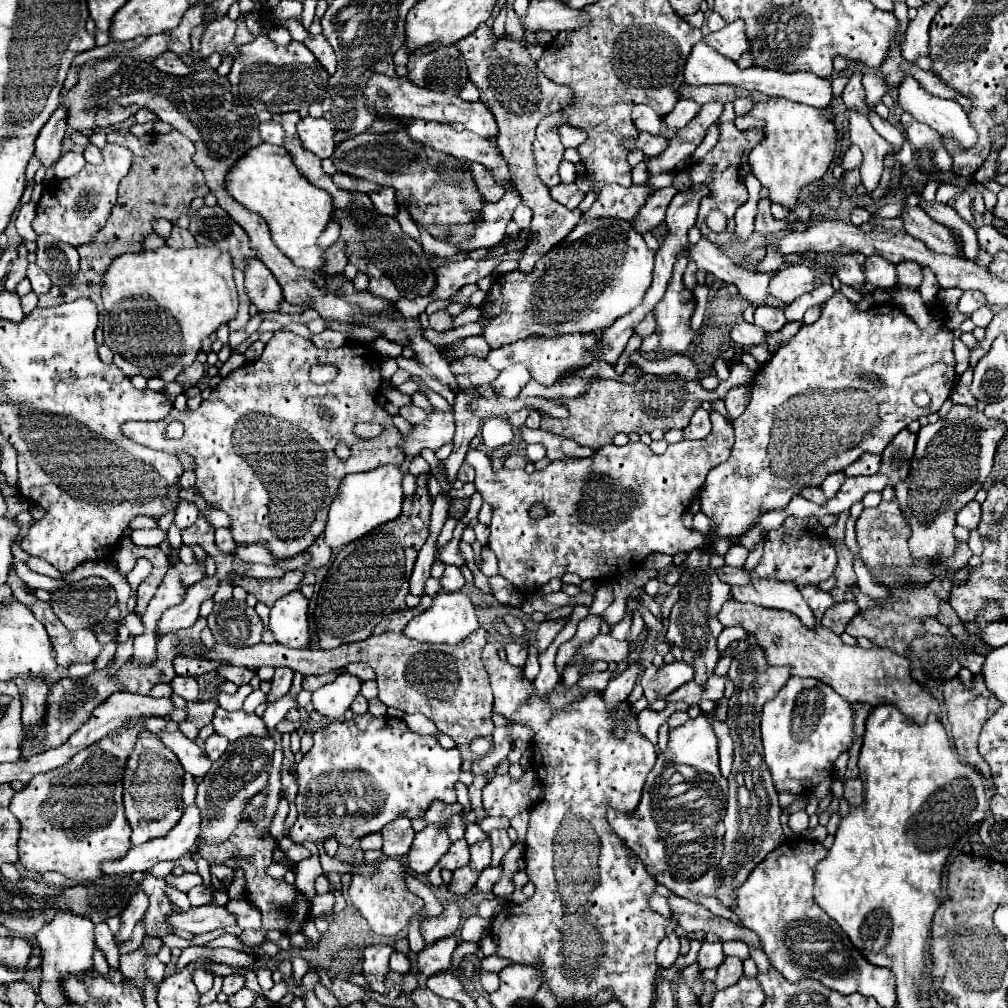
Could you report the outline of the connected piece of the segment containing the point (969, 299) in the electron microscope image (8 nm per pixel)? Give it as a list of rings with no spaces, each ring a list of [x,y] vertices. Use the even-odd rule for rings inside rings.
[[[964,291],[964,295],[960,297],[960,303],[958,303],[958,309],[960,309],[960,313],[964,313],[964,315],[972,315],[976,309],[980,309],[980,307],[984,307],[984,305],[986,305],[984,293]]]

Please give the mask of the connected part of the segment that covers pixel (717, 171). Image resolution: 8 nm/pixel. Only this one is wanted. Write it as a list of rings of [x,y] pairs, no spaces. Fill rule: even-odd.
[[[732,121],[730,123],[720,123],[720,141],[718,145],[706,153],[706,157],[702,161],[696,161],[689,167],[690,179],[692,179],[692,185],[698,185],[698,183],[704,183],[708,189],[714,191],[714,197],[704,197],[700,201],[700,211],[698,211],[698,221],[696,221],[696,227],[702,231],[702,235],[720,245],[720,247],[728,247],[732,243],[732,237],[734,237],[734,213],[740,205],[744,205],[748,201],[748,191],[744,187],[744,179],[746,175],[750,173],[750,167],[748,167],[748,153],[750,149],[754,149],[764,137],[762,128],[746,129],[746,131],[740,131]],[[710,209],[720,209],[726,217],[728,217],[728,229],[724,233],[712,233],[706,225],[706,215]]]

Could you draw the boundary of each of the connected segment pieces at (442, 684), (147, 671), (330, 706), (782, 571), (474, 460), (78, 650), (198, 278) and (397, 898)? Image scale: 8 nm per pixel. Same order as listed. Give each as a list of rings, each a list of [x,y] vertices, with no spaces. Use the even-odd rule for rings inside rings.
[[[478,629],[472,635],[468,635],[464,641],[458,645],[430,645],[430,643],[418,643],[414,639],[408,639],[402,633],[382,633],[382,635],[370,635],[364,641],[350,643],[350,645],[340,645],[336,649],[290,649],[286,645],[274,643],[274,645],[252,645],[252,647],[242,647],[234,649],[230,645],[216,645],[214,651],[206,651],[202,657],[206,659],[222,659],[230,661],[234,665],[250,665],[250,667],[288,667],[294,673],[302,675],[322,675],[333,669],[343,669],[351,662],[368,663],[376,671],[376,681],[378,681],[378,699],[386,703],[388,707],[400,709],[404,713],[422,713],[428,719],[432,719],[438,727],[440,733],[448,735],[454,739],[456,745],[468,745],[476,737],[488,737],[494,731],[492,723],[492,687],[488,681],[488,673],[480,661],[482,647],[486,645],[486,631]]]
[[[200,617],[194,627],[190,629],[182,629],[182,631],[176,631],[172,635],[164,635],[158,639],[158,649],[156,649],[156,659],[142,667],[142,669],[134,669],[134,665],[130,665],[130,659],[116,671],[116,673],[110,673],[108,669],[112,667],[114,659],[108,663],[108,667],[104,667],[102,671],[94,671],[90,673],[90,677],[82,677],[82,681],[70,681],[70,677],[64,677],[60,679],[54,687],[50,687],[48,691],[48,699],[46,699],[46,717],[44,717],[44,739],[42,743],[34,743],[30,733],[24,731],[22,735],[22,755],[20,759],[28,759],[36,753],[42,753],[42,751],[48,751],[48,749],[54,749],[54,747],[60,747],[62,743],[68,741],[68,737],[72,733],[76,733],[84,721],[88,721],[88,717],[92,715],[92,711],[104,703],[112,693],[128,692],[128,693],[138,693],[146,695],[154,685],[158,683],[168,683],[176,677],[174,669],[172,669],[172,661],[178,657],[178,647],[174,645],[174,639],[182,639],[182,641],[194,641],[194,653],[196,655],[202,655],[202,649],[198,647],[204,647],[202,641],[200,641],[200,631],[206,627],[206,619]]]
[[[344,671],[336,677],[334,683],[328,683],[312,693],[312,705],[328,719],[344,719],[344,713],[360,693],[360,685],[362,683],[358,677]]]
[[[790,517],[786,523],[768,533],[768,539],[764,543],[764,557],[760,559],[758,567],[752,571],[740,569],[740,567],[720,567],[716,569],[718,577],[728,585],[746,585],[754,577],[758,579],[774,579],[774,581],[790,581],[794,585],[816,585],[820,581],[826,581],[832,577],[836,569],[836,551],[832,549],[830,541],[826,539],[826,527],[822,527],[816,517],[796,519]]]
[[[715,410],[710,412],[711,432],[700,441],[680,441],[668,445],[664,455],[654,455],[642,441],[626,443],[618,447],[614,443],[596,451],[594,457],[576,459],[566,457],[552,461],[546,469],[526,473],[524,469],[500,469],[492,471],[490,457],[480,449],[470,449],[466,453],[466,463],[476,471],[476,491],[492,507],[490,541],[488,547],[498,559],[498,569],[504,579],[508,579],[522,593],[536,593],[554,577],[564,573],[576,573],[580,579],[612,579],[622,571],[640,567],[640,563],[650,553],[676,555],[702,545],[702,533],[694,533],[682,525],[682,513],[690,507],[692,497],[702,489],[708,471],[730,457],[734,445],[734,429],[722,415]],[[542,501],[548,515],[534,521],[530,517],[530,507]]]
[[[16,565],[10,567],[8,581],[13,596],[21,603],[28,605],[35,617],[38,617],[48,631],[48,637],[56,651],[56,661],[62,667],[74,665],[74,661],[94,661],[96,655],[102,651],[102,645],[96,641],[94,631],[82,629],[82,631],[68,631],[58,617],[54,615],[50,605],[46,601],[40,601],[34,597],[34,589],[24,585],[16,577]]]
[[[160,247],[156,251],[138,251],[138,253],[126,253],[122,257],[116,257],[108,271],[104,273],[104,287],[102,287],[102,303],[104,303],[104,317],[102,317],[102,323],[104,323],[104,343],[106,347],[114,353],[114,365],[118,365],[128,377],[134,377],[134,375],[142,375],[146,379],[150,377],[160,377],[164,381],[174,381],[178,377],[178,373],[190,365],[194,359],[196,359],[196,353],[200,351],[200,343],[202,339],[210,337],[222,323],[226,321],[232,321],[236,317],[236,311],[238,311],[238,293],[236,293],[236,285],[234,285],[234,279],[232,279],[232,271],[234,271],[234,265],[232,265],[232,257],[228,253],[222,253],[220,249],[214,249],[214,247],[194,247],[194,249],[172,249],[172,247]]]
[[[382,857],[378,861],[378,873],[374,873],[372,877],[354,873],[348,895],[352,905],[362,913],[362,917],[368,921],[372,931],[378,935],[388,935],[388,937],[394,937],[402,929],[406,929],[408,921],[424,907],[424,901],[408,891],[402,877],[402,865],[398,859],[392,859],[392,857]]]

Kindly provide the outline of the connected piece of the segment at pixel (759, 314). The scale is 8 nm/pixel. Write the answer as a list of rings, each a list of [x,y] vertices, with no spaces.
[[[758,307],[754,313],[754,323],[758,327],[762,327],[768,333],[774,333],[778,329],[782,329],[786,325],[786,317],[784,317],[784,309],[776,309],[776,307]]]

